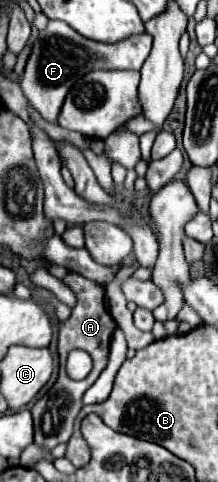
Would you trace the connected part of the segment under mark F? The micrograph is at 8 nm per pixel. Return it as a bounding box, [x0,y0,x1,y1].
[20,20,152,124]

